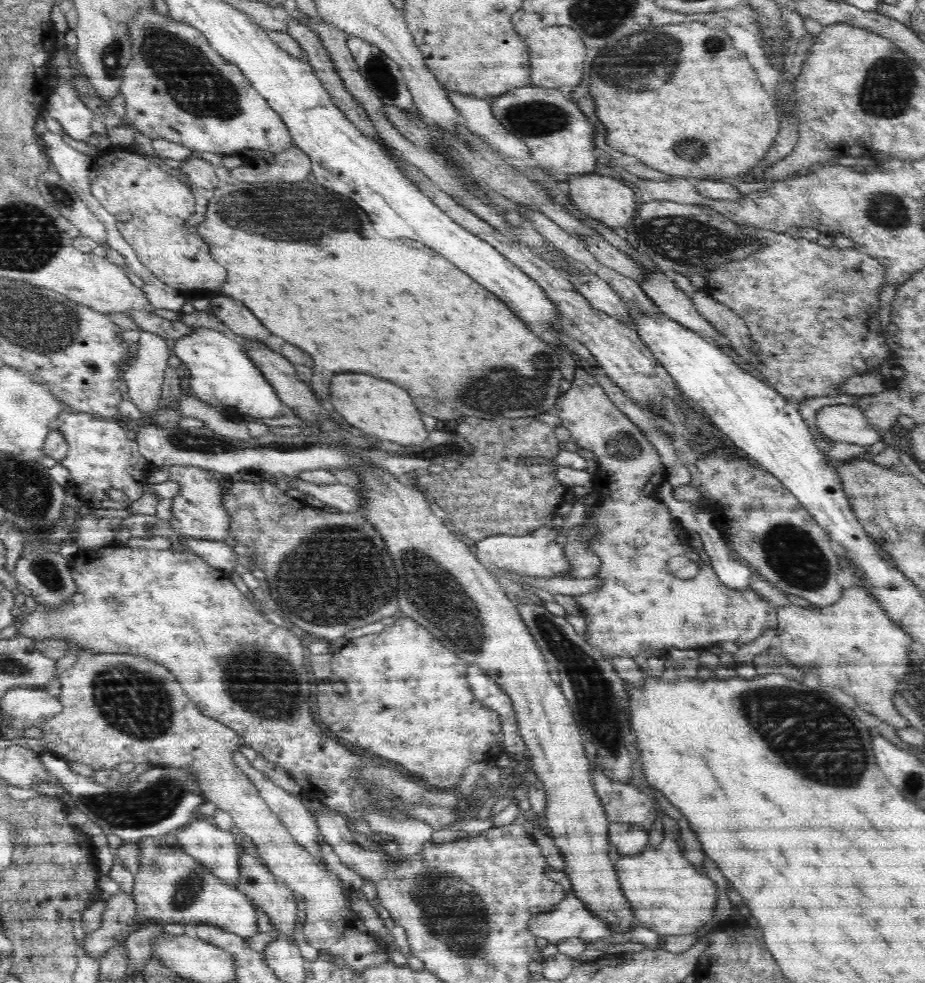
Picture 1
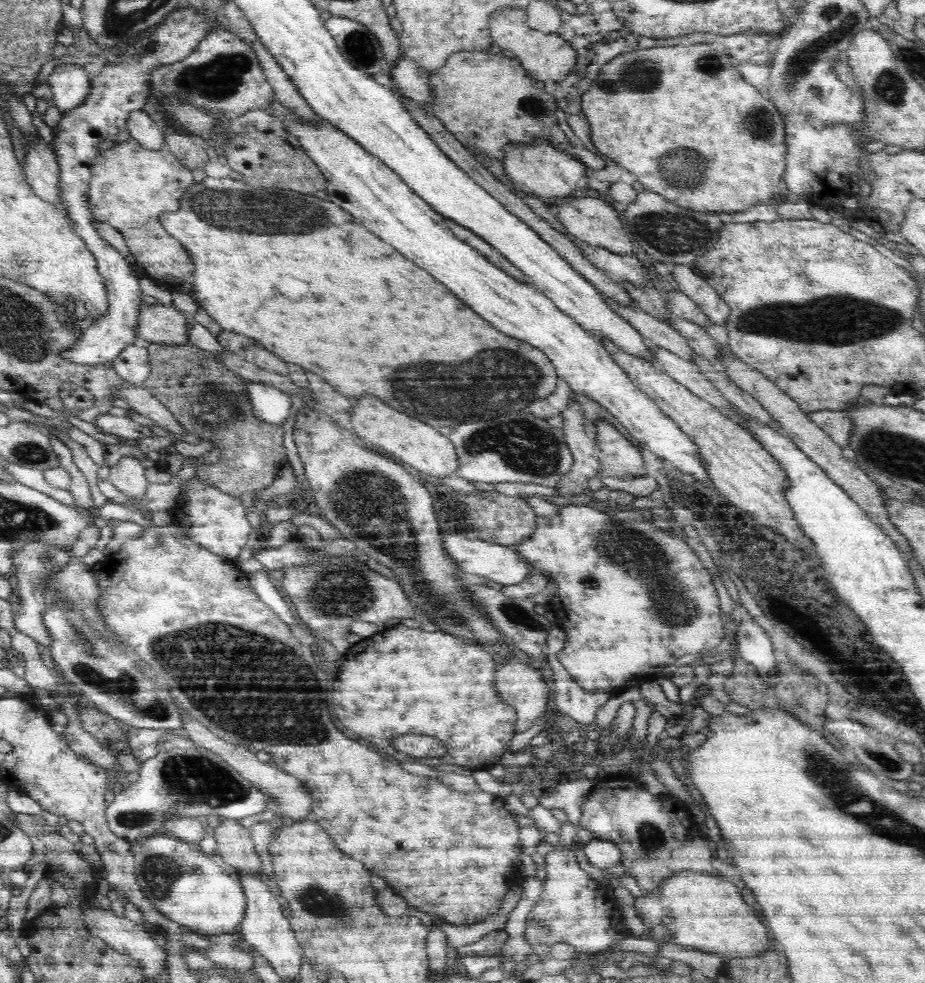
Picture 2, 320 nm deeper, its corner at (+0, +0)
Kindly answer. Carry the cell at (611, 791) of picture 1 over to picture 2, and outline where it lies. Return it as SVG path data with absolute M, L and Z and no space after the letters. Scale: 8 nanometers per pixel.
M616 788L612 792L594 792L581 806L580 828L592 832L597 839L615 843L621 850L621 863L628 868L627 872L636 879L641 890L652 890L652 886L660 886L669 875L680 870L696 872L714 872L714 848L699 826L692 822L692 817L684 802L672 796L654 795L645 788Z

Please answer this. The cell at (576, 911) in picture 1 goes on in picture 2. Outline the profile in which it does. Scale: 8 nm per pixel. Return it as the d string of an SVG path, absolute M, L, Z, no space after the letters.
M570 847L556 848L544 857L542 894L526 921L525 937L528 943L550 946L564 942L574 946L581 955L593 955L629 935L621 909L617 908L614 890L600 885L580 868Z

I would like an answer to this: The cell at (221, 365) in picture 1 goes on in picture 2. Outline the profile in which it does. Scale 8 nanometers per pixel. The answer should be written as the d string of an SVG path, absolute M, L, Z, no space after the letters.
M245 378L244 383L248 387L254 416L267 423L287 423L290 410L292 410L292 401L288 394L273 386L266 386L261 382L256 383Z

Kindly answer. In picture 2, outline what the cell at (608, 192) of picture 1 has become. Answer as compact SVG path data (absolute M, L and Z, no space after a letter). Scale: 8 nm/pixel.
M579 197L574 202L571 200L566 201L564 206L559 206L556 217L568 234L575 236L588 246L599 246L614 254L619 254L623 258L633 259L634 253L632 252L633 248L630 238L622 232L624 228L620 224L620 218L618 218L616 210L608 202L598 200L598 197Z

